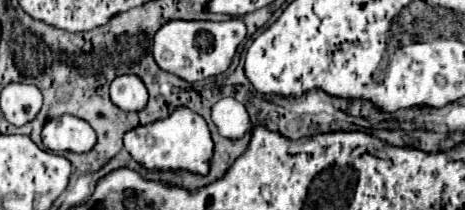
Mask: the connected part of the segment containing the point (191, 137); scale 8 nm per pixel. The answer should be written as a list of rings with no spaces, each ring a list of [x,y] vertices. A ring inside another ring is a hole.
[[[183,105],[175,107],[173,113],[161,121],[139,125],[127,131],[123,137],[123,145],[135,161],[143,163],[149,169],[189,169],[195,173],[207,173],[207,161],[211,161],[213,149],[205,119]]]

